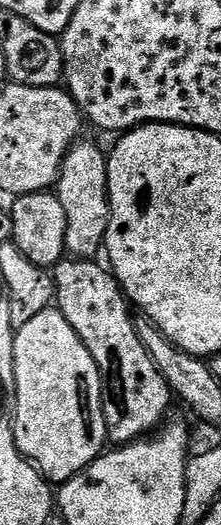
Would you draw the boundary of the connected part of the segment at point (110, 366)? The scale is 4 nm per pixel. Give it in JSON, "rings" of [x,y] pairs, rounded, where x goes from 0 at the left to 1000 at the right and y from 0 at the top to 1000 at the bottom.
{"rings":[[[290,490],[240,510],[258,589],[294,611],[330,619],[448,705],[489,838],[520,848],[588,848],[620,836],[679,830],[760,796],[756,781],[783,770],[783,754],[710,695],[692,695],[674,672],[656,672],[638,642],[620,642],[575,564],[498,514],[452,501]]]}

